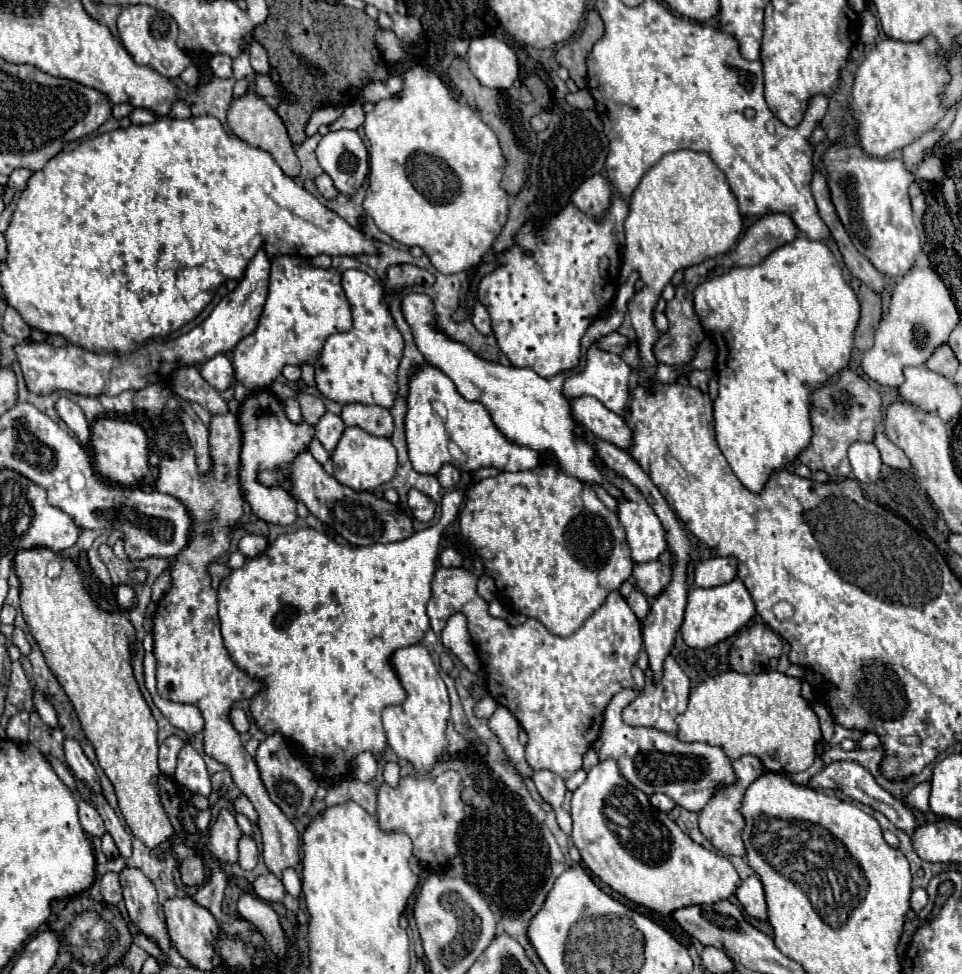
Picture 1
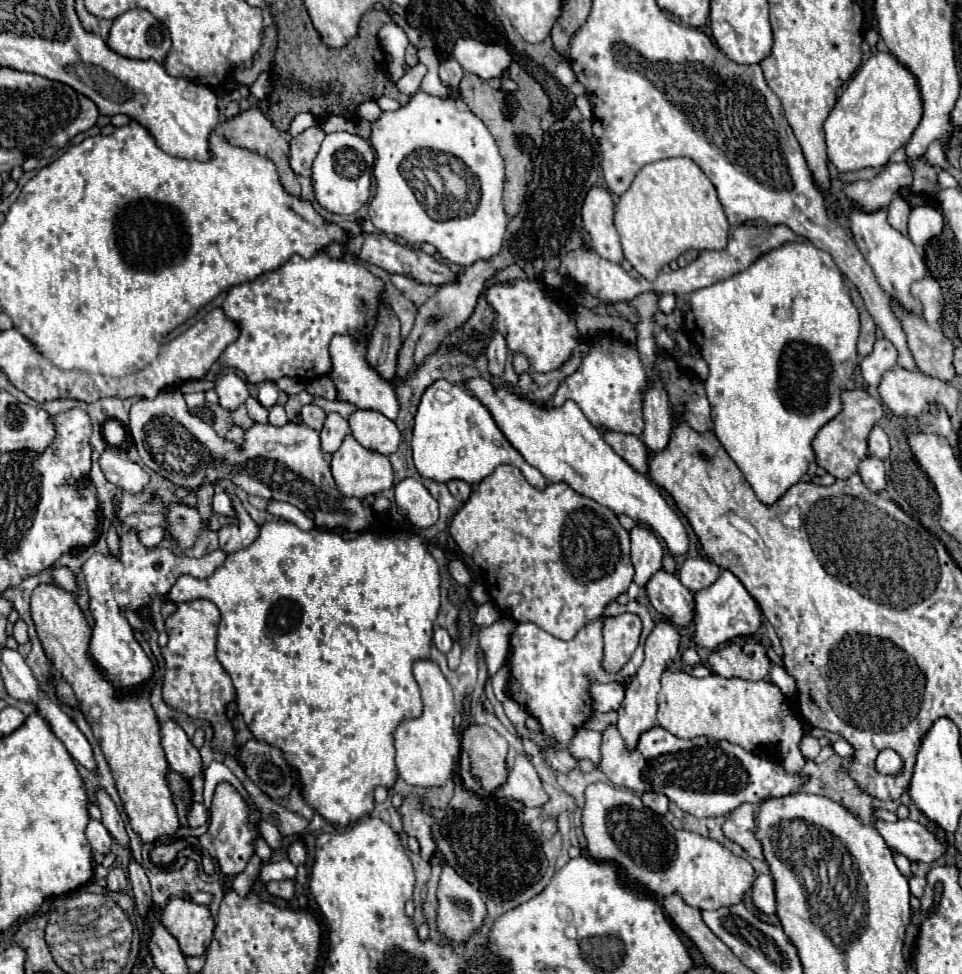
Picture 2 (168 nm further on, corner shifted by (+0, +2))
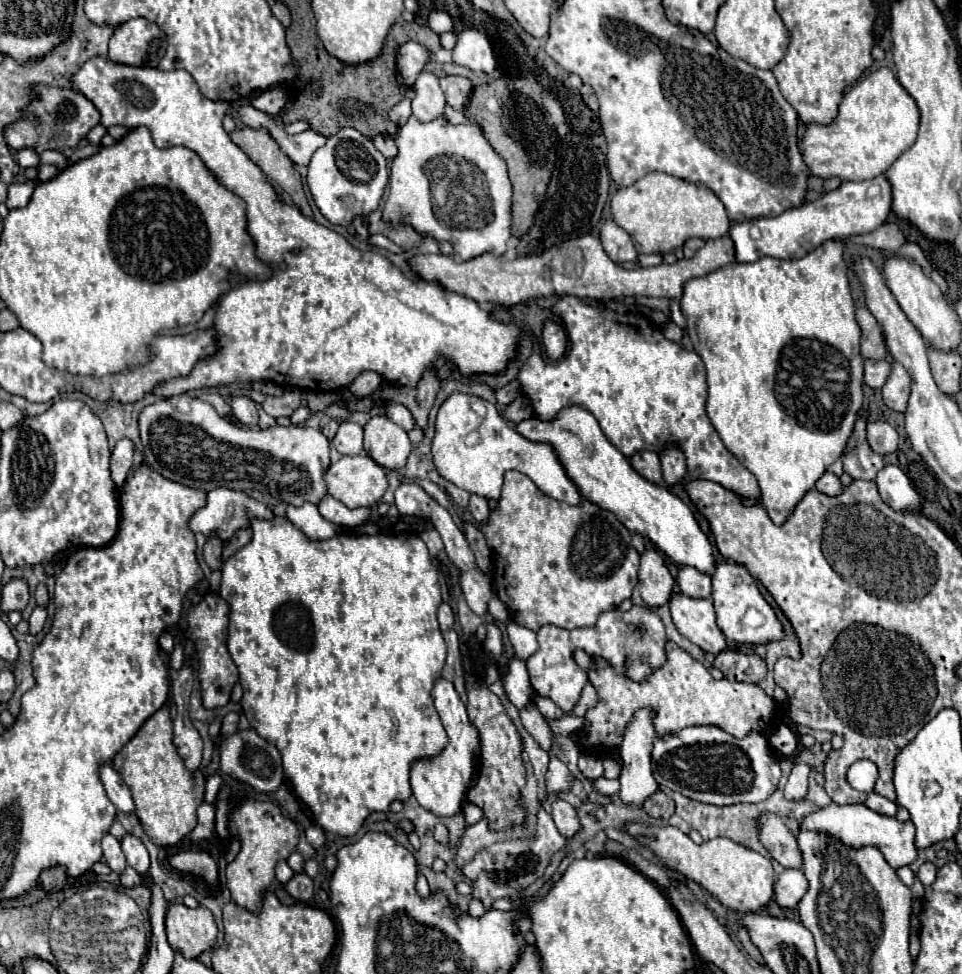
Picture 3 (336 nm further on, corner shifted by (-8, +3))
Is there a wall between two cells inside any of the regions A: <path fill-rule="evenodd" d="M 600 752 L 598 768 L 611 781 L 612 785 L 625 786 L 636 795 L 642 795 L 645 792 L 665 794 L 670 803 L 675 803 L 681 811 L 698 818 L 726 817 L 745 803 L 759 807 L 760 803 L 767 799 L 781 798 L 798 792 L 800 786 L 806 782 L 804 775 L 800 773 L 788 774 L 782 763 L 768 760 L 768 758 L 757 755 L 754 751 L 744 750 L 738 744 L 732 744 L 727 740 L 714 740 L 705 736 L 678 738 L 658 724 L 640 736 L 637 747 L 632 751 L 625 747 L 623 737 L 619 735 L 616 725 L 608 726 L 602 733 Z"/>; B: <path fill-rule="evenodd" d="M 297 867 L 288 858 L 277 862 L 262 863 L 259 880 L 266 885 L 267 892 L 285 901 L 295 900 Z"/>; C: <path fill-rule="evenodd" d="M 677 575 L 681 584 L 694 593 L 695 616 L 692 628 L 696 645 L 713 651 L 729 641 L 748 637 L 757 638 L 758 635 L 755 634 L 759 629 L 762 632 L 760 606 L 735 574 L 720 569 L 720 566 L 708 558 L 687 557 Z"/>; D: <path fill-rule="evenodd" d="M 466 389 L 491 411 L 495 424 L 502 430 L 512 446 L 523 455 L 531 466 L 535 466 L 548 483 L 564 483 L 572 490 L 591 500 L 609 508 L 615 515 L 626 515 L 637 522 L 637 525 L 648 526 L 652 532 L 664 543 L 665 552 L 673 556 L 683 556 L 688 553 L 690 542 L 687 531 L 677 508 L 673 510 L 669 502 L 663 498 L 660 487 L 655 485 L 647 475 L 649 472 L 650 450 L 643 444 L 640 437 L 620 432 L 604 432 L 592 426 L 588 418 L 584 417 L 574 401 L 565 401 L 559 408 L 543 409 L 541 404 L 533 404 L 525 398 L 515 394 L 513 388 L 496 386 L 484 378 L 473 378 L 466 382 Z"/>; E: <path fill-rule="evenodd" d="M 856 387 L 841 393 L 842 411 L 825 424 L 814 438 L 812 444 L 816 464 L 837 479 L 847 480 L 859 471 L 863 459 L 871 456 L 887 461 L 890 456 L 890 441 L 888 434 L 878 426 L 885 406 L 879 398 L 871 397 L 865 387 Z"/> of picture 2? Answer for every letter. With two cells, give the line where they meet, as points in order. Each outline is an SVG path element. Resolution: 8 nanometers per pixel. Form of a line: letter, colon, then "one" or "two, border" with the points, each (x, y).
A: one
B: two, border (293, 879), (271, 880), (264, 883)
C: two, border (719, 568), (717, 577), (709, 585), (694, 593)
D: two, border (603, 433), (604, 441), (634, 469), (646, 476)
E: two, border (877, 425), (868, 432), (866, 439), (868, 455)

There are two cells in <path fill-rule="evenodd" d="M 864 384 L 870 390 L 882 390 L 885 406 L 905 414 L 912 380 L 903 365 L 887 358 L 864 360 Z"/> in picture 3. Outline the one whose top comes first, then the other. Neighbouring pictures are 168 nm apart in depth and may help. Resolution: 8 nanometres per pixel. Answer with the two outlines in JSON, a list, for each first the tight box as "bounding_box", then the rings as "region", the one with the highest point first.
[{"bounding_box":[864,358,892,390],"region":[[[892,358],[864,360],[864,384],[867,389],[880,390],[891,374]]]},{"bounding_box":[881,360,912,414],"region":[[[892,360],[891,374],[881,388],[885,406],[891,408],[892,411],[905,414],[911,384],[912,380],[910,380],[908,371],[904,369],[903,365]]]}]

